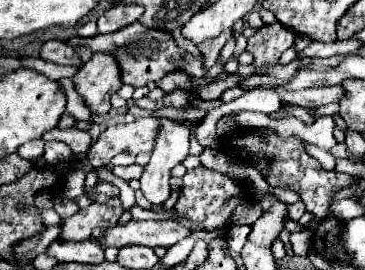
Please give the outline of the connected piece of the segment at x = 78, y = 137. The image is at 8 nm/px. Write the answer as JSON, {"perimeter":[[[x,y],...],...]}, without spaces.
{"perimeter":[[[52,128],[42,138],[46,138],[46,142],[48,140],[62,140],[62,142],[66,142],[72,148],[72,152],[86,152],[90,148],[90,144],[92,144],[90,134],[84,132],[84,130],[78,130],[78,128],[68,128],[68,130]]]}

